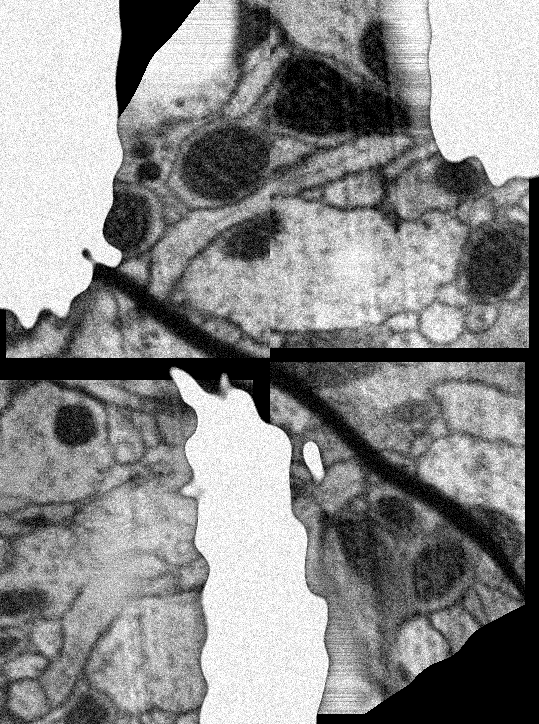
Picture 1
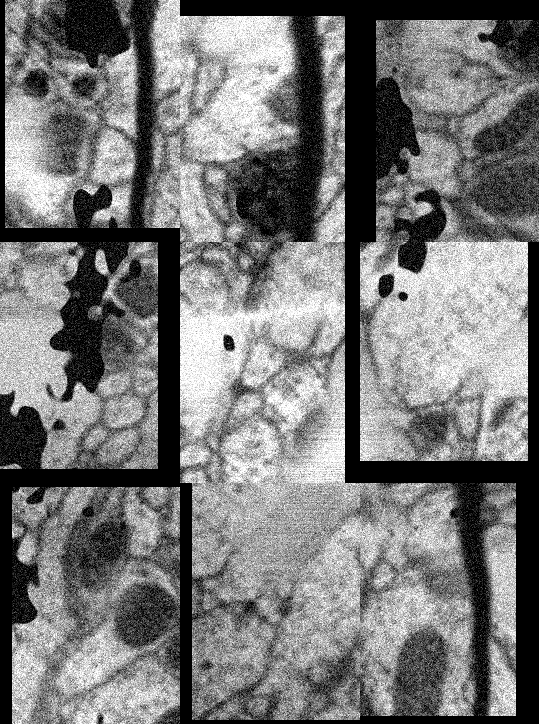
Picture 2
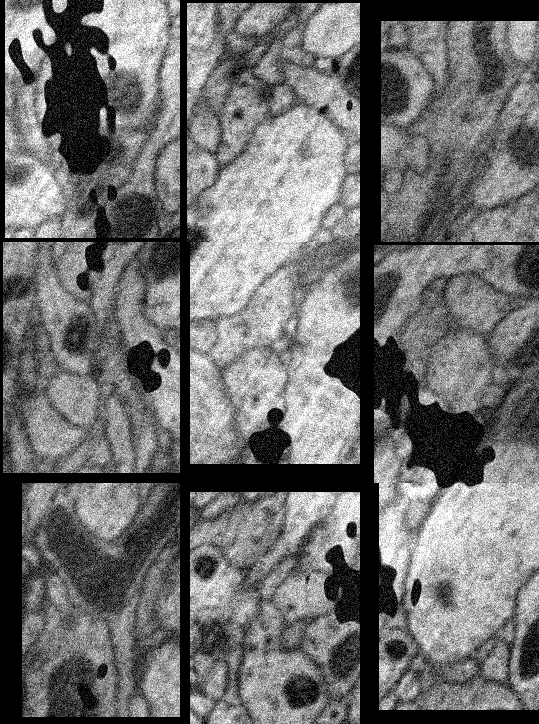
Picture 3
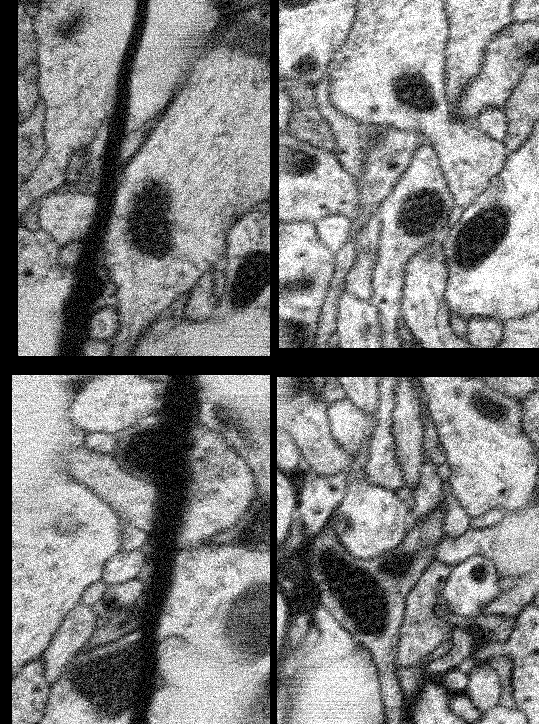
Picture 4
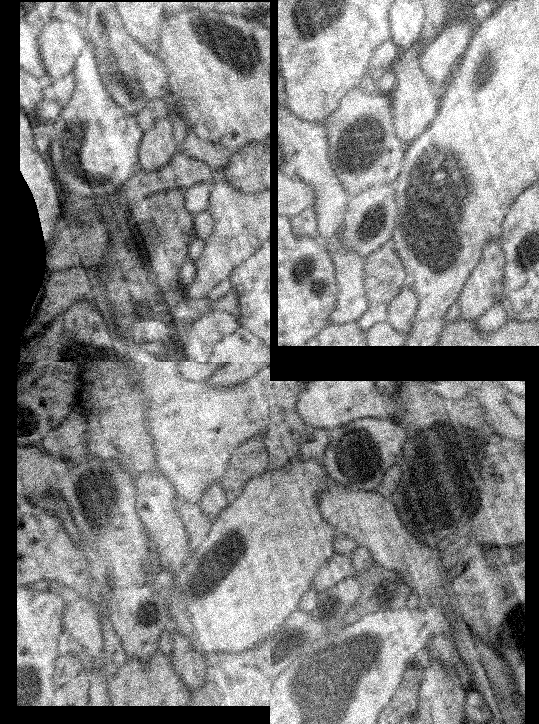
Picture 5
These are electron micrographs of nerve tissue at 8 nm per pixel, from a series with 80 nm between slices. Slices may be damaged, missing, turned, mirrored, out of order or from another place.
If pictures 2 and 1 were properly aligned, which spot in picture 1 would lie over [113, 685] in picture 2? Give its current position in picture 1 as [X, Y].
[491, 450]

